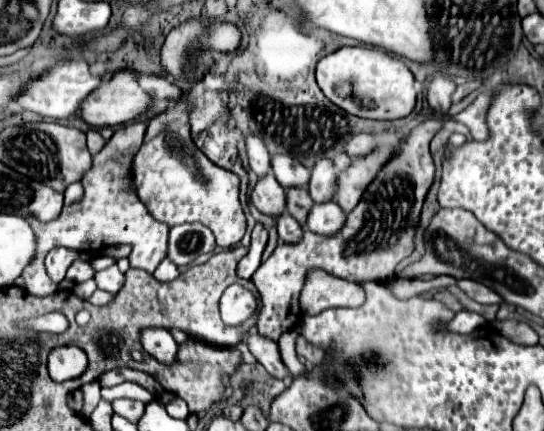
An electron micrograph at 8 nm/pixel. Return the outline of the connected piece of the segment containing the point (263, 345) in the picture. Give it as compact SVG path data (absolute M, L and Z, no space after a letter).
M252 331L246 339L250 353L264 365L264 369L276 377L276 379L286 379L288 377L288 369L284 367L280 353L278 353L278 343L268 339L268 337L260 337L258 331Z

